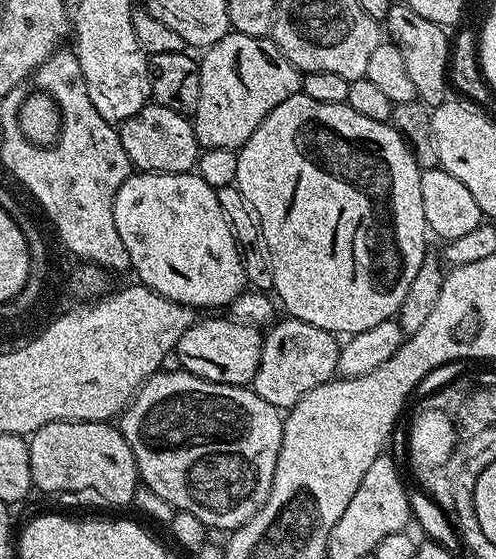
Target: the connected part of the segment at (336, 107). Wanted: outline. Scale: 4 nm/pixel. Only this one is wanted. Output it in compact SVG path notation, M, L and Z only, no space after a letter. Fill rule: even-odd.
M298 92L277 110L272 110L263 120L259 128L237 151L239 168L236 185L239 192L249 201L249 207L257 215L259 238L265 247L267 265L273 270L273 289L276 301L285 305L284 313L291 318L298 318L307 324L315 324L315 328L323 328L338 336L352 336L359 332L367 332L375 328L375 324L390 321L400 310L407 296L407 288L411 288L411 280L415 280L415 272L419 272L419 264L423 264L427 247L427 227L423 216L423 195L419 193L421 167L413 159L409 146L401 139L397 129L391 124L383 124L379 120L367 120L359 112L349 109L346 103L319 104L311 100L311 96Z

